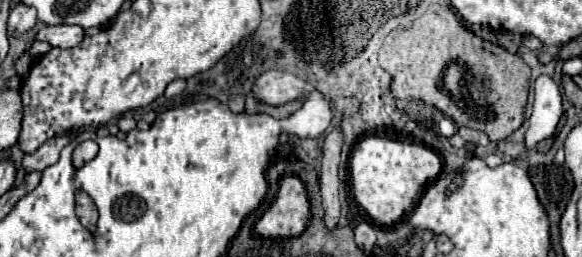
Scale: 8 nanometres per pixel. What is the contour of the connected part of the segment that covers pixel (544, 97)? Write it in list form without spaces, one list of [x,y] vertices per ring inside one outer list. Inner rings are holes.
[[[539,76],[535,80],[535,102],[533,114],[529,118],[529,128],[525,132],[525,150],[537,146],[539,140],[551,138],[561,120],[561,90],[551,76]]]

